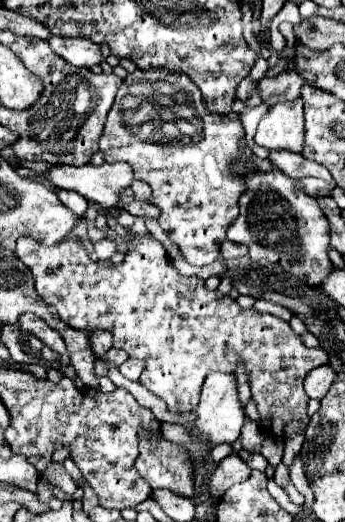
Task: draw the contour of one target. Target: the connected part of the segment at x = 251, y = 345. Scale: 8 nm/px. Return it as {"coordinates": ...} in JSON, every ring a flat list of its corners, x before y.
{"coordinates":[[133,235,129,247,131,251,127,253,125,261,111,267,99,267,95,261,91,261,83,243,75,239,67,239,57,245,43,245,39,241,35,243,33,239,19,239,17,257,31,269,37,293,45,299,45,303,57,309,61,321,65,321,69,327,85,331,109,331,113,335,115,349,123,349,129,353,129,357,139,357,145,361,145,371,139,381,143,381,143,385,153,395,163,399,169,411,179,413,195,409,199,403,205,375,209,371,231,373,235,371,237,361,241,357,251,379,251,393,257,401,257,409,261,415,261,429,283,439,303,431,309,423,309,397,303,391,303,381,309,375,309,371,327,363,327,353,319,347,305,347,287,321,269,313,259,313,255,309,241,309,237,301,229,295,217,299,217,291,207,291,203,279,181,277,169,263,163,245,157,239]]}

